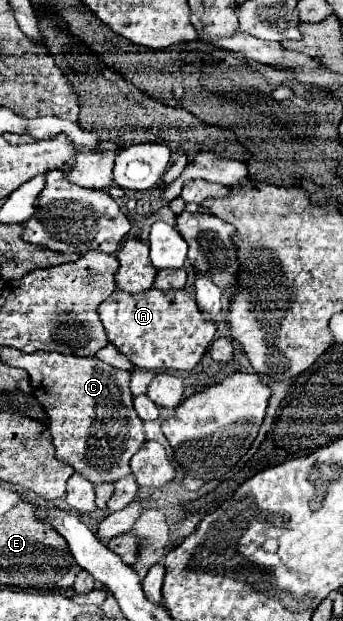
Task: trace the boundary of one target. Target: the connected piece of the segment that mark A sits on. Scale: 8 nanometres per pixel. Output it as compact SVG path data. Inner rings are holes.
M115 289L99 307L99 319L105 327L109 341L141 369L181 369L197 367L215 339L217 325L213 319L203 317L195 297L185 289L147 289L141 293L125 293Z

